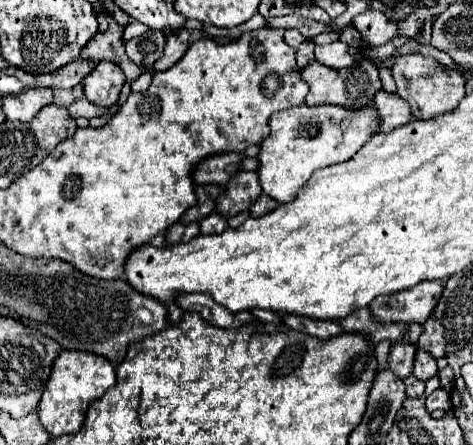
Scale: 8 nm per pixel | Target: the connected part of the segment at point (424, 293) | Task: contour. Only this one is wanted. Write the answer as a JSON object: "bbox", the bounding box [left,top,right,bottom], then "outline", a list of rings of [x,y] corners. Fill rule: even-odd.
{"bbox":[370,282,444,324],"outline":[[[420,282],[410,290],[400,290],[398,294],[378,296],[370,302],[370,314],[378,324],[424,324],[432,314],[438,298],[442,294],[444,282]]]}

